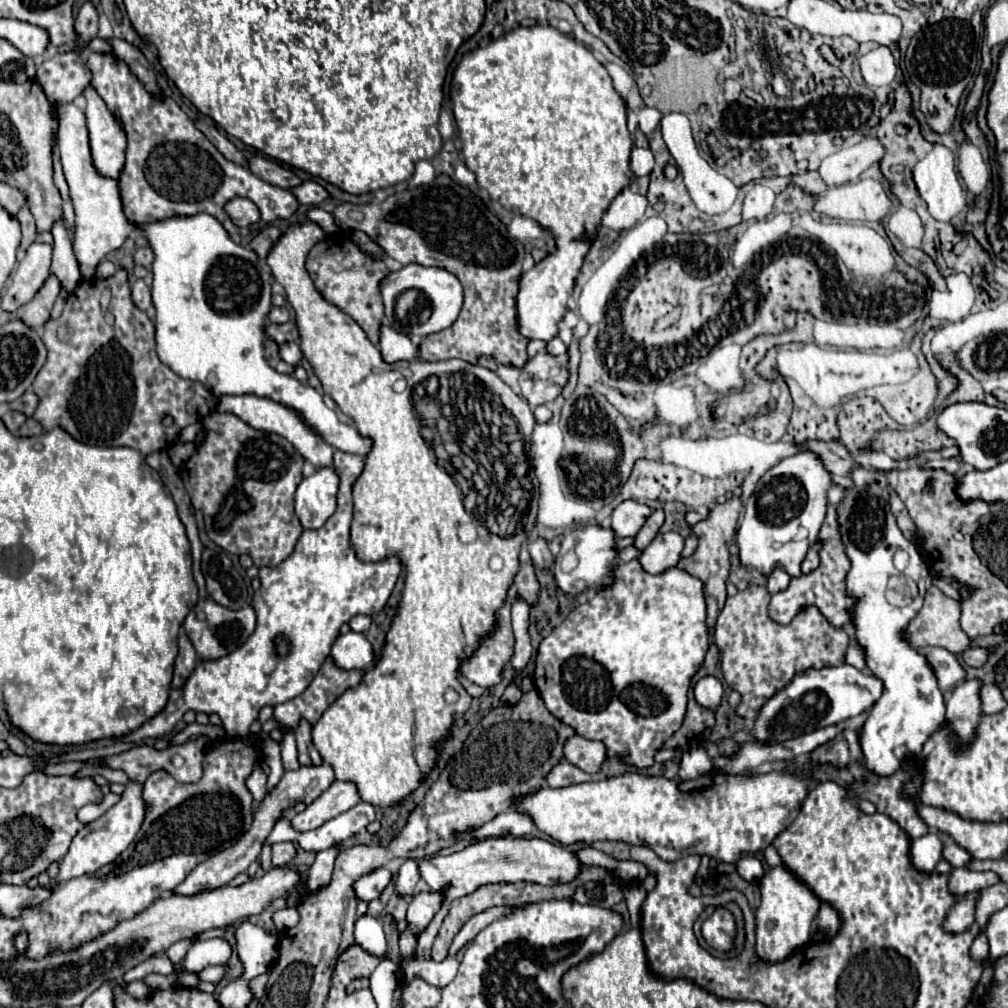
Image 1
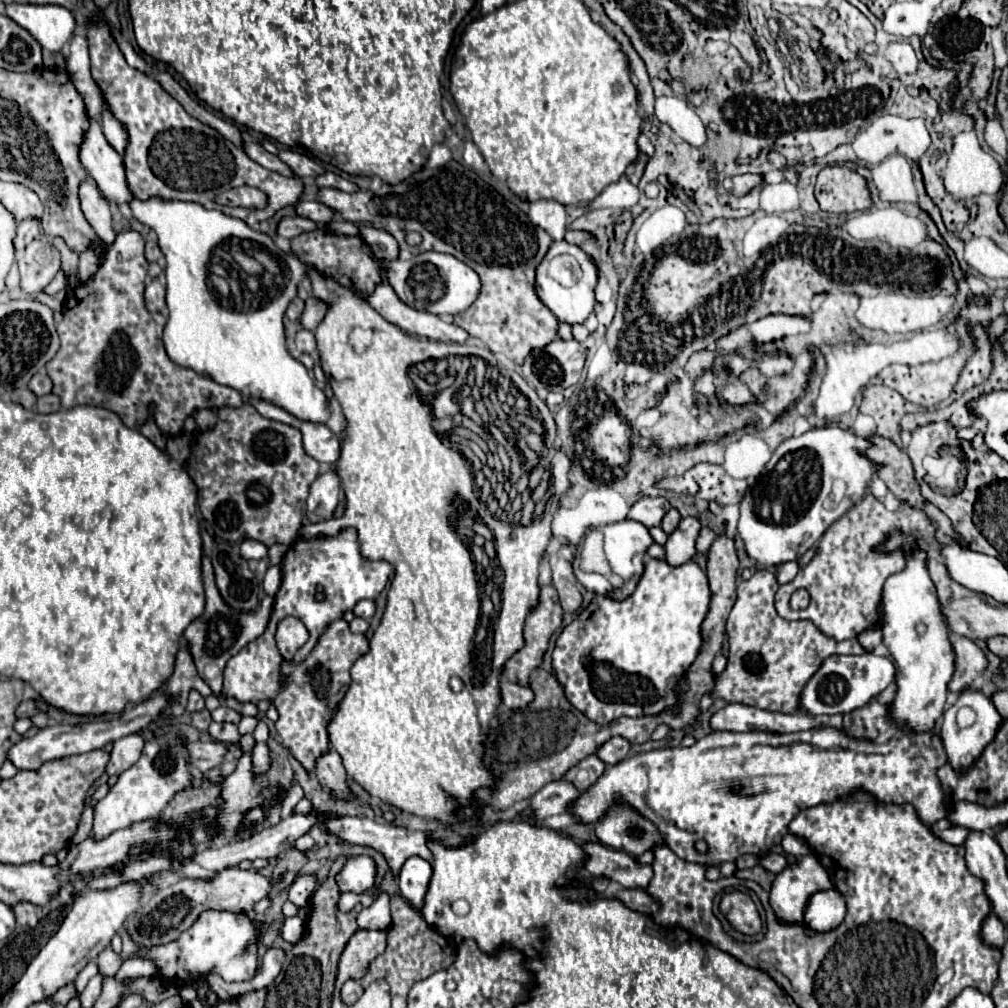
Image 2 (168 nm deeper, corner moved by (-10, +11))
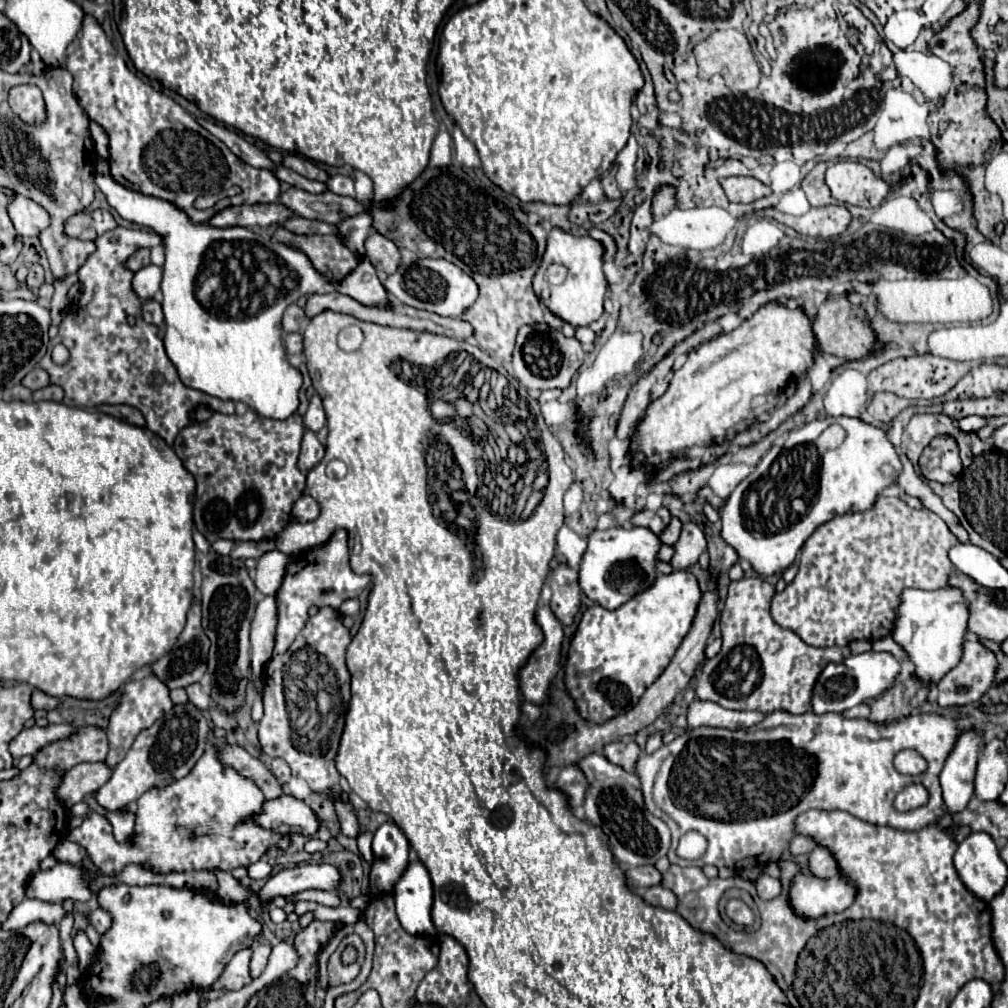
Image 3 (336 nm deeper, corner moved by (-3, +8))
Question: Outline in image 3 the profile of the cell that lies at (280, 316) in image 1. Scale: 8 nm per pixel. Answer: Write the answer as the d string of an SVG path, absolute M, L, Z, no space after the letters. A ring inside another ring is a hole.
M290 305L286 311L284 311L284 317L282 317L282 327L286 333L292 333L292 331L298 331L300 329L300 321L304 319L304 311L298 307L298 305Z

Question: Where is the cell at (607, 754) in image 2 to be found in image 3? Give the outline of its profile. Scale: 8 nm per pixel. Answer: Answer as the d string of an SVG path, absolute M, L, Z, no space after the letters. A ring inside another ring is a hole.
M630 739L628 741L614 741L614 743L608 743L604 747L604 757L614 763L614 765L620 765L622 769L626 771L632 771L636 761L638 761L638 755L640 755L640 747Z

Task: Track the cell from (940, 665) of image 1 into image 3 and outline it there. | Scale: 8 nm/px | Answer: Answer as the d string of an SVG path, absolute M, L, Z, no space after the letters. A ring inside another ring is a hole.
M964 641L960 663L946 673L938 687L938 705L966 705L978 701L994 681L996 659L980 641Z

